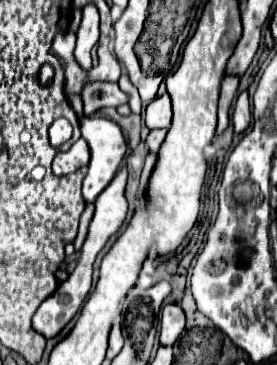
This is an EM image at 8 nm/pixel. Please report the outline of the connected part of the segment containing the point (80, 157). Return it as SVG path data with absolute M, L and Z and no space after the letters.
M80 138L80 140L76 140L72 144L72 148L68 152L58 152L56 154L56 158L54 158L54 174L64 176L64 174L70 174L70 172L76 172L82 166L88 166L88 160L90 160L88 144L86 144L84 138Z

